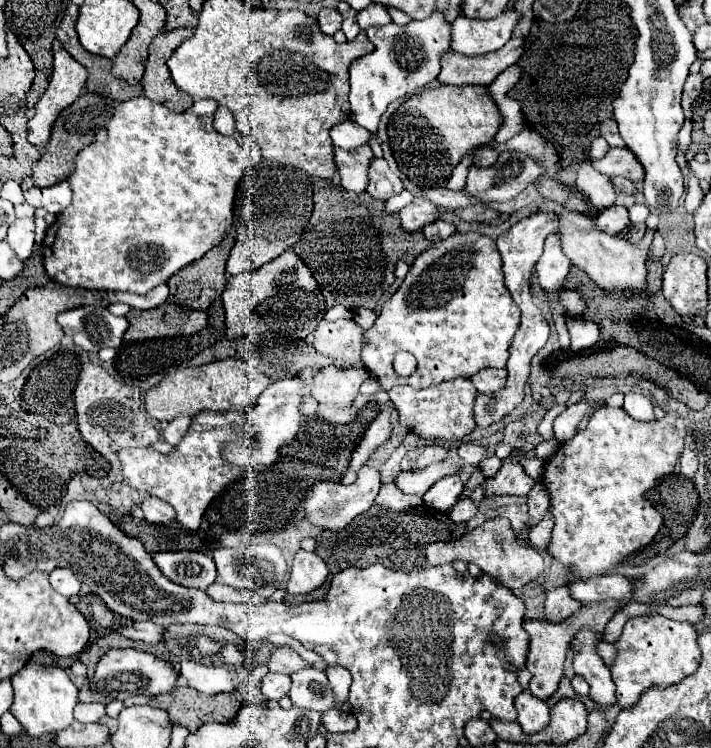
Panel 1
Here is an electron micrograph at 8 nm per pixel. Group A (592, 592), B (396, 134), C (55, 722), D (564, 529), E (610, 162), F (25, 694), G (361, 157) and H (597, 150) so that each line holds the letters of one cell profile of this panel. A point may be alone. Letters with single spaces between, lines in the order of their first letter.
A
B
C F
D
E
G
H

